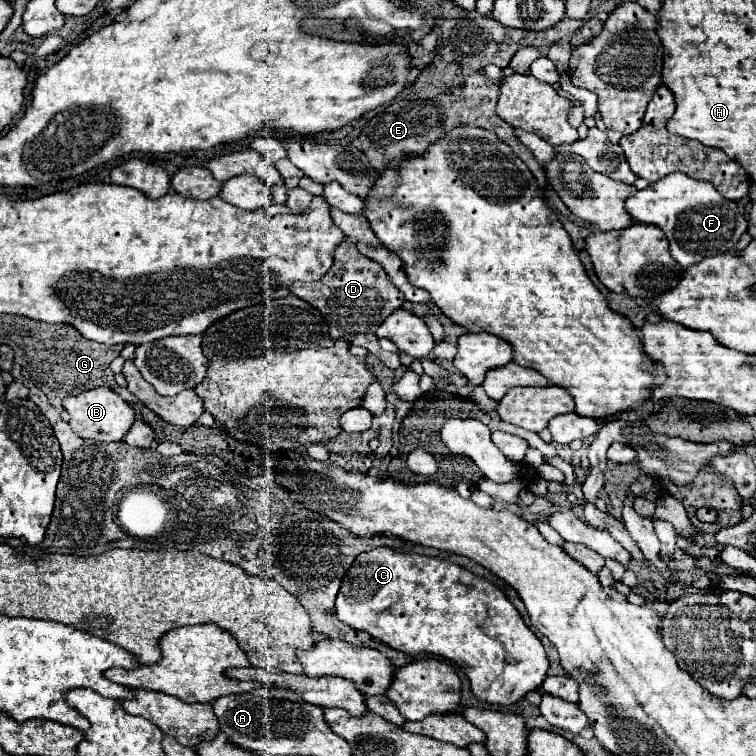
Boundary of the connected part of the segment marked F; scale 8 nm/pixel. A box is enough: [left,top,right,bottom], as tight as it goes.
[626,172,746,268]

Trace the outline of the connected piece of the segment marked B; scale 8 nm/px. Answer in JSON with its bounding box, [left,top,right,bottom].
[62,386,136,442]

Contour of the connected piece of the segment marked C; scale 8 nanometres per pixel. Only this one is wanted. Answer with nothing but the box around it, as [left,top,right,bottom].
[336,548,546,704]

